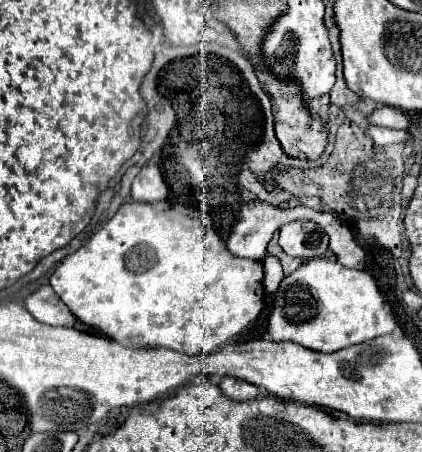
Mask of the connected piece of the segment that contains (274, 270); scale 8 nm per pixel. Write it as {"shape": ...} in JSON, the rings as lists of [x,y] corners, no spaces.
{"shape":[[[267,255],[267,257],[263,259],[263,265],[265,265],[265,279],[263,279],[265,289],[273,293],[273,291],[279,289],[279,283],[281,283],[281,279],[285,277],[285,275],[283,275],[283,269],[281,269],[281,263],[279,263],[277,257]]]}

